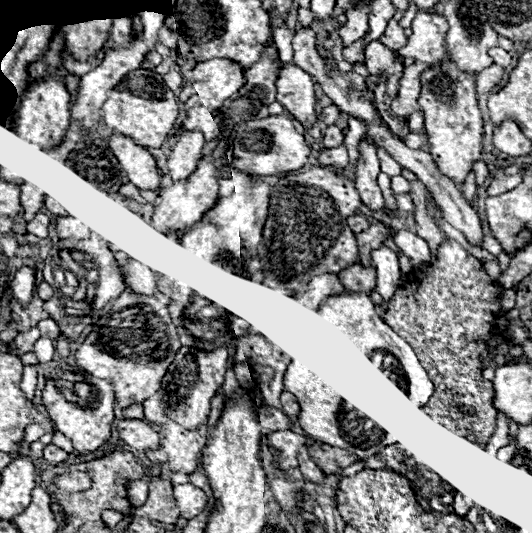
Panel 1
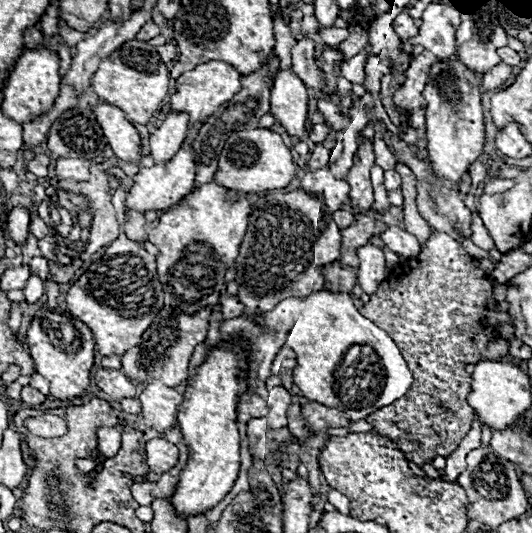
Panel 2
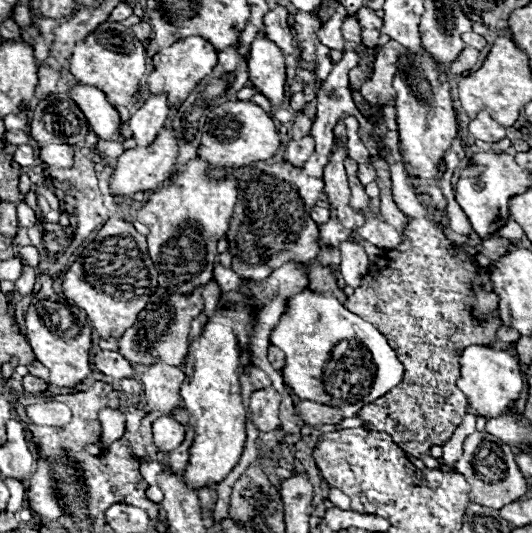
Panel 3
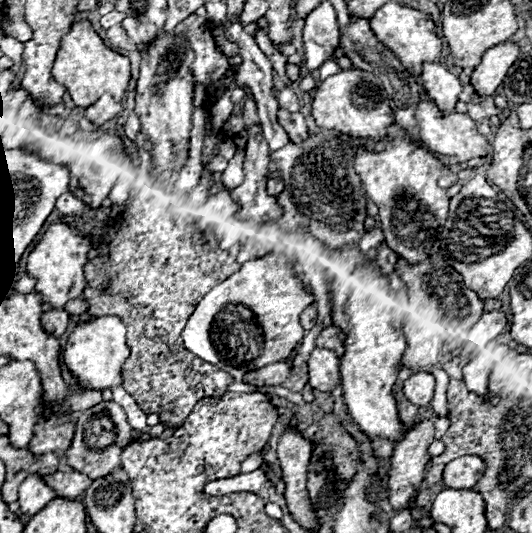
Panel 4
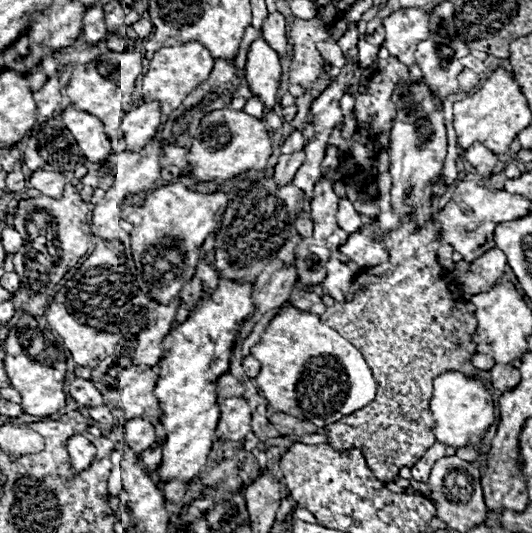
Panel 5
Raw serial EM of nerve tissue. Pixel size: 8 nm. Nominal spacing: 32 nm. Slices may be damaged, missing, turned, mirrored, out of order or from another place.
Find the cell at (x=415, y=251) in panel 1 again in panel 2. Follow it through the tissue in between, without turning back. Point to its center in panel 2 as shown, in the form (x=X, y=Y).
(x=397, y=240)

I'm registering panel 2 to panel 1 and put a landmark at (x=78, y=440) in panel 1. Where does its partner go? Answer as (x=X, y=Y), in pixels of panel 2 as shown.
(x=57, y=385)

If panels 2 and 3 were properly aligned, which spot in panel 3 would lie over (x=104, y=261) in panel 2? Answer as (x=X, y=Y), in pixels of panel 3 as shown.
(x=95, y=245)

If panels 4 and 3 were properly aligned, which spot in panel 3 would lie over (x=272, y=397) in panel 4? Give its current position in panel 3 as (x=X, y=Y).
(x=316, y=435)

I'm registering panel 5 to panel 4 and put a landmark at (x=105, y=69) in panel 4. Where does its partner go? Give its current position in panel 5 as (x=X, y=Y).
(x=478, y=115)

